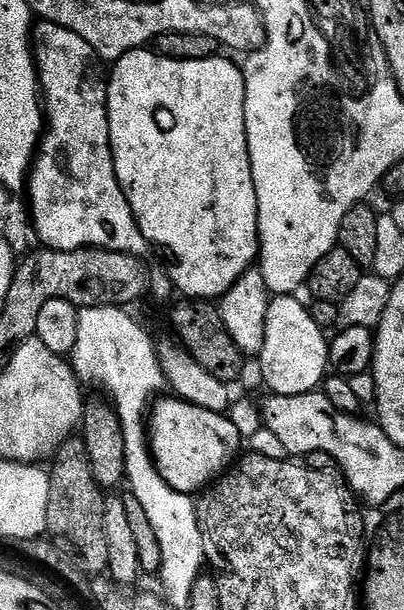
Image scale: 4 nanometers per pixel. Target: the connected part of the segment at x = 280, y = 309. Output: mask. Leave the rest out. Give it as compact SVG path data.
M287 294L274 296L269 304L268 316L265 319L264 350L258 357L260 372L269 393L282 397L298 397L300 394L315 391L325 379L329 369L329 341L325 329L316 324L309 307L298 300L298 296Z

